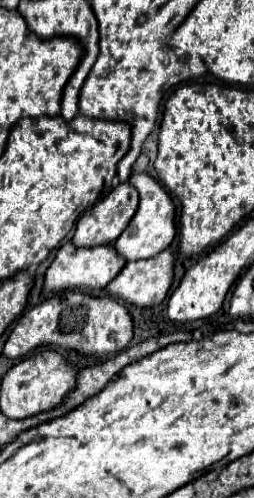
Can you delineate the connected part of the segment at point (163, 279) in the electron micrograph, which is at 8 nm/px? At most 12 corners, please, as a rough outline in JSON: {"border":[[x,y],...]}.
{"border":[[170,248],[128,262],[112,298],[158,306],[174,278]]}

